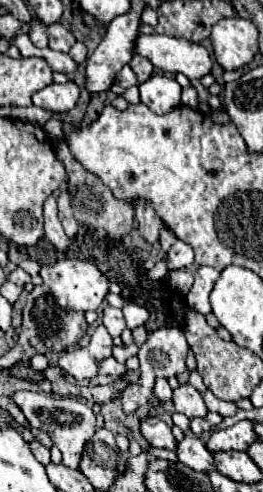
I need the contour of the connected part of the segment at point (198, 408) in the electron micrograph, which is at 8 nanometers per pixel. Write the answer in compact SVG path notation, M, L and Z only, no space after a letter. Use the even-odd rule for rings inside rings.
M180 384L174 390L172 402L174 402L174 410L188 416L188 418L196 418L196 416L204 418L206 412L208 412L206 406L204 406L202 394L192 384Z

